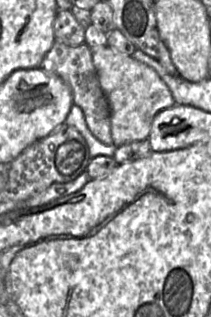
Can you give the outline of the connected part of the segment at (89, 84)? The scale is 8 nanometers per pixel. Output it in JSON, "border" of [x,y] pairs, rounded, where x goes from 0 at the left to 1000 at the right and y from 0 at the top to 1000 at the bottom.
{"border":[[[261,129],[209,180],[190,215],[275,237],[327,268],[346,300],[346,325],[389,344],[408,391],[436,423],[502,457],[536,454],[521,338],[441,202],[431,151],[408,136],[370,145],[322,145]]]}

